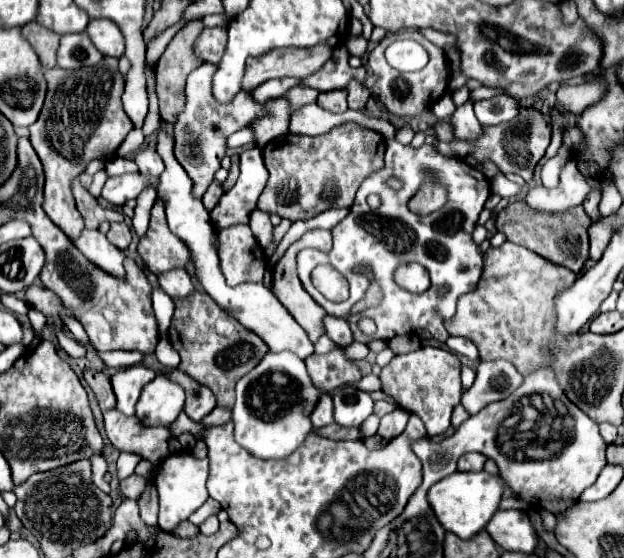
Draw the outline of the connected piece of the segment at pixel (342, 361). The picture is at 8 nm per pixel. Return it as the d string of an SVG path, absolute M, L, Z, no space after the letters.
M333 350L329 354L311 354L305 364L313 386L321 392L331 392L343 384L361 380L359 368L341 350Z

